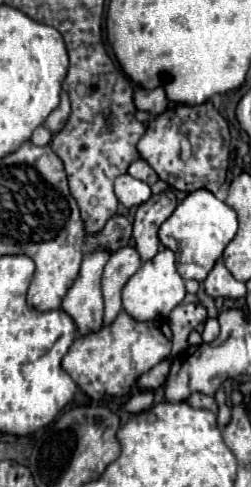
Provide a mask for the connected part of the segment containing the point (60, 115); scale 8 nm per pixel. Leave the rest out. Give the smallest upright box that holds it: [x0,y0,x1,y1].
[43,91,71,133]

